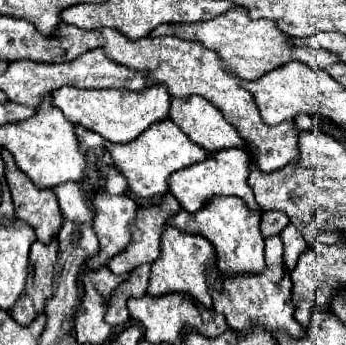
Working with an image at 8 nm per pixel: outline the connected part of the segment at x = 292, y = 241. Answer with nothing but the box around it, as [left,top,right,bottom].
[280,223,308,271]

